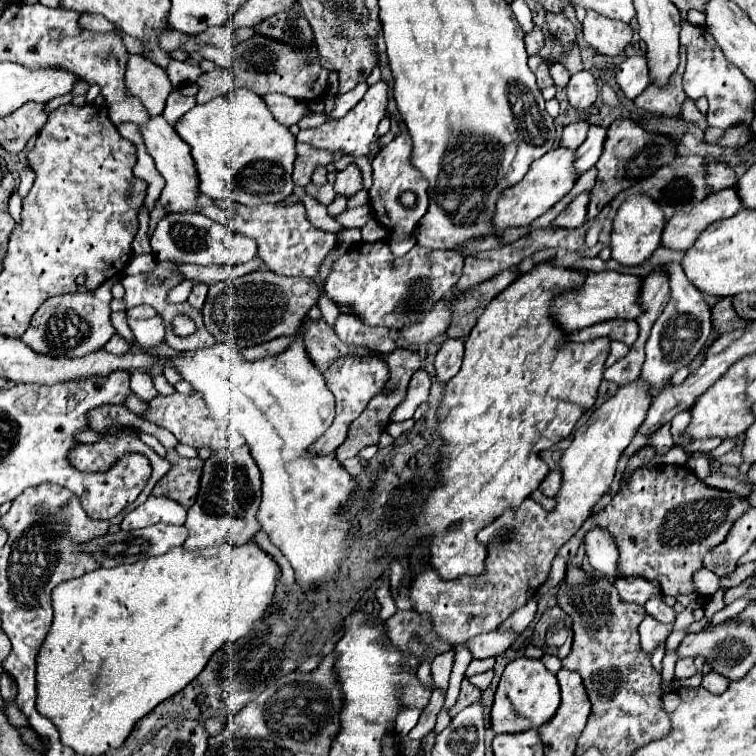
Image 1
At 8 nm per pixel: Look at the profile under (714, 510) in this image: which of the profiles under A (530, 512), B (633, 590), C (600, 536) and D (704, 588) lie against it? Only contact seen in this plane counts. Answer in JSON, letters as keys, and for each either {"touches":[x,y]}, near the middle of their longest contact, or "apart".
{"A":{"touches":[557,553]},"B":{"touches":[637,576]},"C":{"touches":[613,540]},"D":{"touches":[692,579]}}

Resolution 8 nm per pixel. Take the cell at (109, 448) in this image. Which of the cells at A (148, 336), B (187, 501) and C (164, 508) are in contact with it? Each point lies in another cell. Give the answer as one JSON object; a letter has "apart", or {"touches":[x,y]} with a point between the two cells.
{"A":"apart","B":{"touches":[164,476]},"C":{"touches":[143,502]}}

